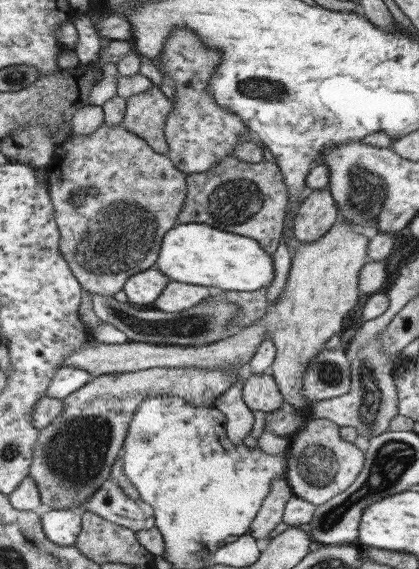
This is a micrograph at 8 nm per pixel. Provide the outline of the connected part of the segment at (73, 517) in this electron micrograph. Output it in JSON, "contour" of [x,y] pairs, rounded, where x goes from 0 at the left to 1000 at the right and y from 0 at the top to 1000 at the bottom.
{"contour":[[[98,895],[95,921],[122,954],[138,960],[174,960],[191,935],[193,902],[169,896]]]}

